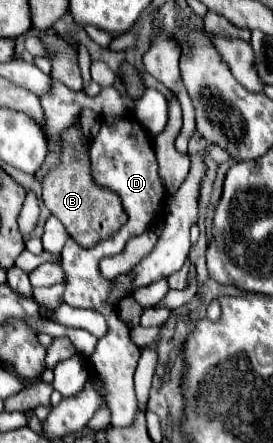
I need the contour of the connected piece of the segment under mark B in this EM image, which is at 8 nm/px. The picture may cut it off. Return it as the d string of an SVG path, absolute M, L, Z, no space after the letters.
M76 121L72 129L66 129L58 139L60 139L60 151L62 151L60 163L54 169L50 169L42 179L42 203L50 209L54 217L60 219L68 235L76 239L80 247L90 249L98 241L107 239L107 235L118 232L128 217L120 205L120 199L112 191L92 181L90 157L88 157L90 141L86 141L86 137L82 135L80 123Z

